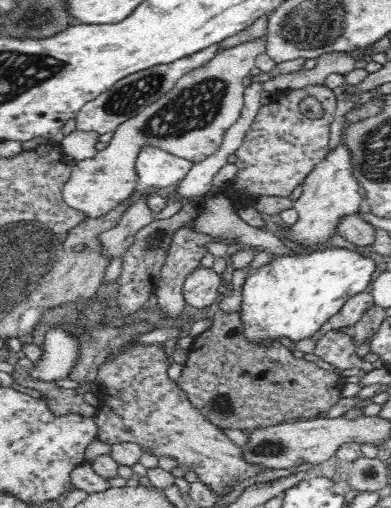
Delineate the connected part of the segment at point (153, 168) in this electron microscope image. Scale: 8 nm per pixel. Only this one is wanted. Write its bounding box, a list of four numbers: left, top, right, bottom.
[135,146,194,190]

